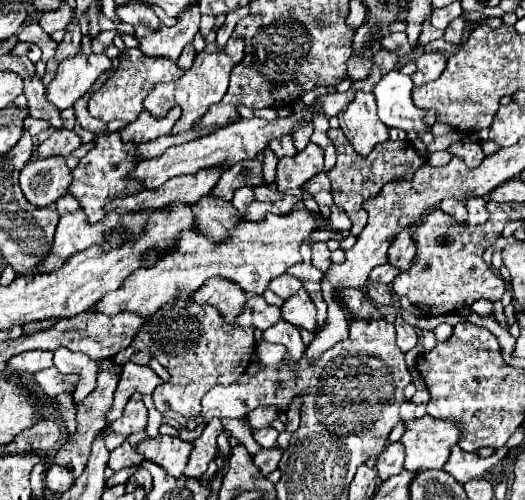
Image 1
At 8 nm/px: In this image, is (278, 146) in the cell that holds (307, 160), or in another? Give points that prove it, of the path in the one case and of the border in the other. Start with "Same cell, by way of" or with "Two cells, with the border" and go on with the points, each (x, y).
Two cells, with the border (278, 160), (282, 160), (286, 157), (296, 156), (298, 152)

